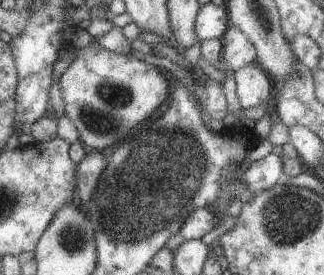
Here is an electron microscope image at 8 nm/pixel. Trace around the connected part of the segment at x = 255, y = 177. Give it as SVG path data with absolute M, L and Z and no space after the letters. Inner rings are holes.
M277 154L252 162L242 175L243 184L251 192L263 191L283 180L283 160Z

